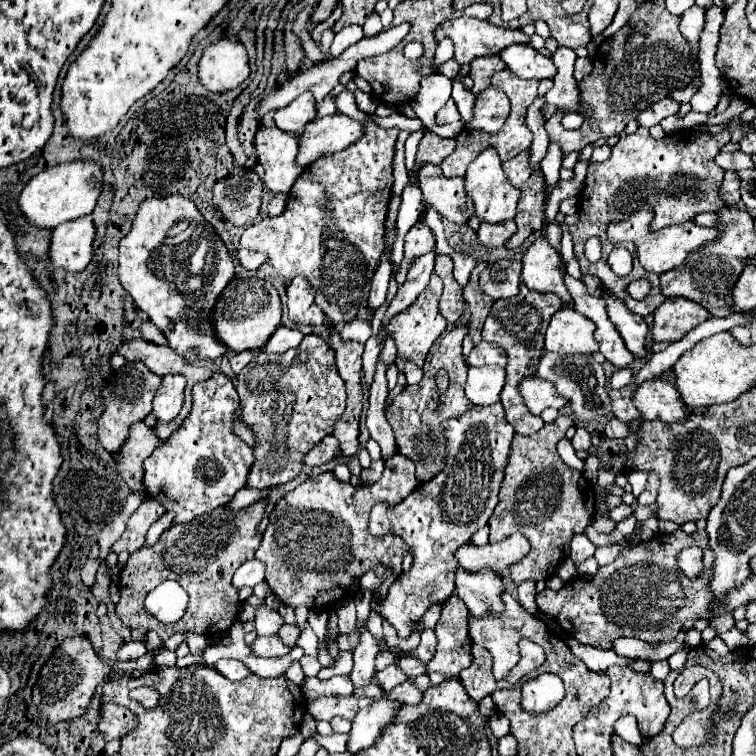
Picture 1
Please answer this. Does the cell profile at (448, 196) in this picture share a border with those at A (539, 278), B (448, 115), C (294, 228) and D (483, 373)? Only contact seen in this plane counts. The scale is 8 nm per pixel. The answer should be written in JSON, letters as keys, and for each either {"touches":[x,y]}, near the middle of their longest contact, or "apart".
{"A":"apart","B":"apart","C":"apart","D":"apart"}

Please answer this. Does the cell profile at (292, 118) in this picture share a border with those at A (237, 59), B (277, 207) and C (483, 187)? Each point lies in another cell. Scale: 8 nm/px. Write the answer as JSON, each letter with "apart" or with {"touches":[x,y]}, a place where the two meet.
{"A":"apart","B":"apart","C":"apart"}

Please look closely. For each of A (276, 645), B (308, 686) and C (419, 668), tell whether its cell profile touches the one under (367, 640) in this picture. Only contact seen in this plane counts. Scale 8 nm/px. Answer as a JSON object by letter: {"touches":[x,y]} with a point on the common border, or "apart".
{"A":"apart","B":{"touches":[352,681]},"C":"apart"}

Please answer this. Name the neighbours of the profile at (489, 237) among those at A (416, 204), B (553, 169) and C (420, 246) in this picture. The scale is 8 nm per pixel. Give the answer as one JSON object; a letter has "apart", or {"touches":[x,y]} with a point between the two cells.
{"A":"apart","B":"apart","C":"apart"}

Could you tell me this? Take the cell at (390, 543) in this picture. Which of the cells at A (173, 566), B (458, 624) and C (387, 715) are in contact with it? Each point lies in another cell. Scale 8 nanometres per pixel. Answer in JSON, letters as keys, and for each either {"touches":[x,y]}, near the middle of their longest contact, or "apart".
{"A":{"touches":[258,545]},"B":"apart","C":"apart"}

